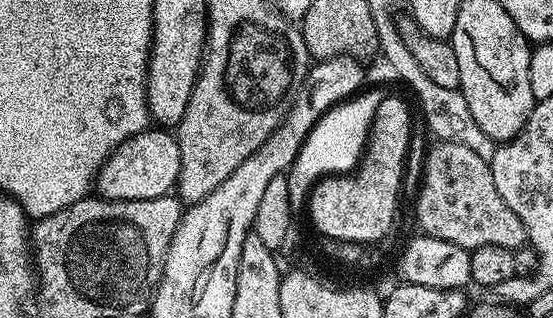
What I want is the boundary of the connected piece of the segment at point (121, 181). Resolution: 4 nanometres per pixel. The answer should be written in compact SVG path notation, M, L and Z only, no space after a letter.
M147 128L111 152L97 173L96 193L111 200L155 200L166 197L177 185L180 163L176 137L165 128Z

